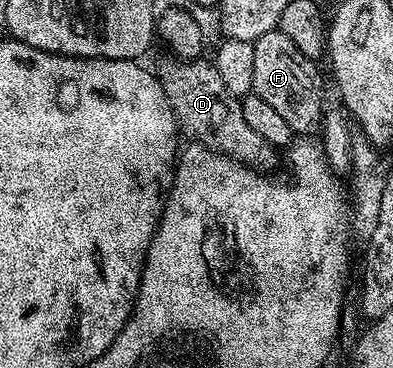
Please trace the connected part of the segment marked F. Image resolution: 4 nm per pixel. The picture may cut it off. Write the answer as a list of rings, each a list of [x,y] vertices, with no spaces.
[[[278,28],[258,36],[254,48],[254,84],[252,93],[262,96],[290,124],[293,135],[308,136],[321,129],[324,121],[324,78],[320,75],[317,59],[302,56]]]

